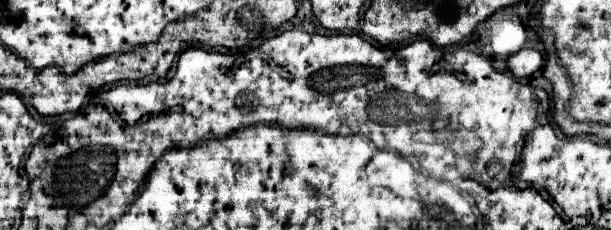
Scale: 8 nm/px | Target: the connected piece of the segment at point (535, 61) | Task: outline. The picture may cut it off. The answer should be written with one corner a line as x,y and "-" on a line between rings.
522,48
520,52
508,56
506,66
516,78
532,76
536,70
543,67
544,56
532,48

